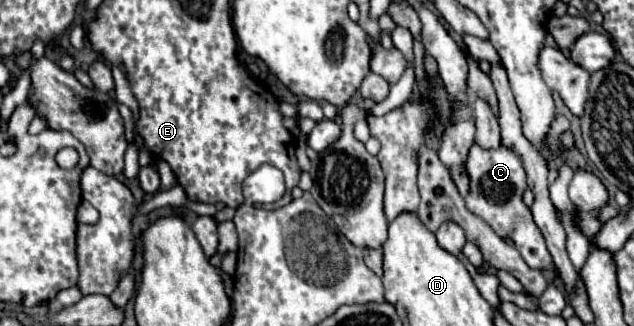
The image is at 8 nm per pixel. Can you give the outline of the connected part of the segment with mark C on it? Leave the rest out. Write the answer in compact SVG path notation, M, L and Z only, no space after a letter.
M473 142L465 160L465 174L469 176L469 194L465 196L467 208L481 216L501 238L511 240L523 260L533 270L553 272L553 258L547 250L545 238L533 222L531 208L523 202L523 192L527 190L527 176L515 152L511 152L507 146L481 148L477 142Z

